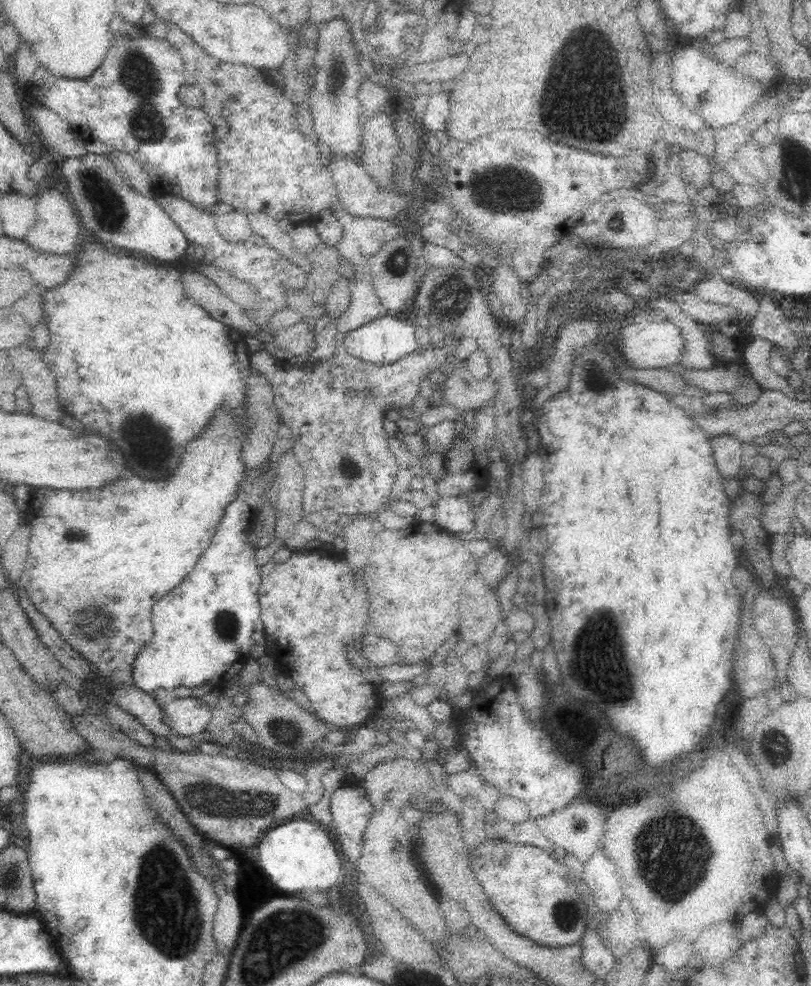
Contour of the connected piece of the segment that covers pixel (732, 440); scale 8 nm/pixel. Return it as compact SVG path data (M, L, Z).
M721 435L710 439L713 458L723 477L741 477L737 467L742 460L742 442L734 435Z

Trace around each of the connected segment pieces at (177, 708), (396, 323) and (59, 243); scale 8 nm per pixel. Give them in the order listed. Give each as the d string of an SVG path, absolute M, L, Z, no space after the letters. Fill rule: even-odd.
M198 697L174 698L164 709L165 720L180 736L198 737L212 720L212 708Z
M386 314L380 318L370 320L368 324L352 330L342 338L344 343L344 349L348 351L348 354L353 358L362 359L373 364L389 365L410 353L414 353L419 343L414 337L415 325L407 323L403 316L397 316L394 314Z
M56 189L43 191L42 196L34 197L37 219L35 225L29 230L26 242L34 250L50 254L64 255L74 252L78 248L78 230L80 230L80 217L66 193Z

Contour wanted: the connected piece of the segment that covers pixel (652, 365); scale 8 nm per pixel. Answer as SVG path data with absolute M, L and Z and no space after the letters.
M658 318L656 321L647 322L641 321L640 323L631 322L620 330L620 334L617 334L619 352L626 358L630 366L634 366L636 369L664 369L668 366L681 364L682 355L685 353L684 337L680 327L668 321L666 318Z

